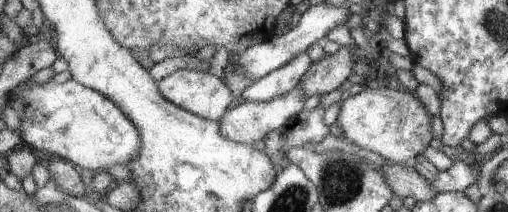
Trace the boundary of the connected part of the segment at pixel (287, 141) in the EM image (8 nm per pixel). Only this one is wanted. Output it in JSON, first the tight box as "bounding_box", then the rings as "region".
{"bounding_box":[279,105,330,152],"region":[[[317,105],[312,110],[303,110],[293,116],[281,129],[283,147],[279,152],[289,152],[291,148],[325,140],[325,136],[330,132],[330,126],[325,124],[325,112],[327,110],[323,106]]]}

